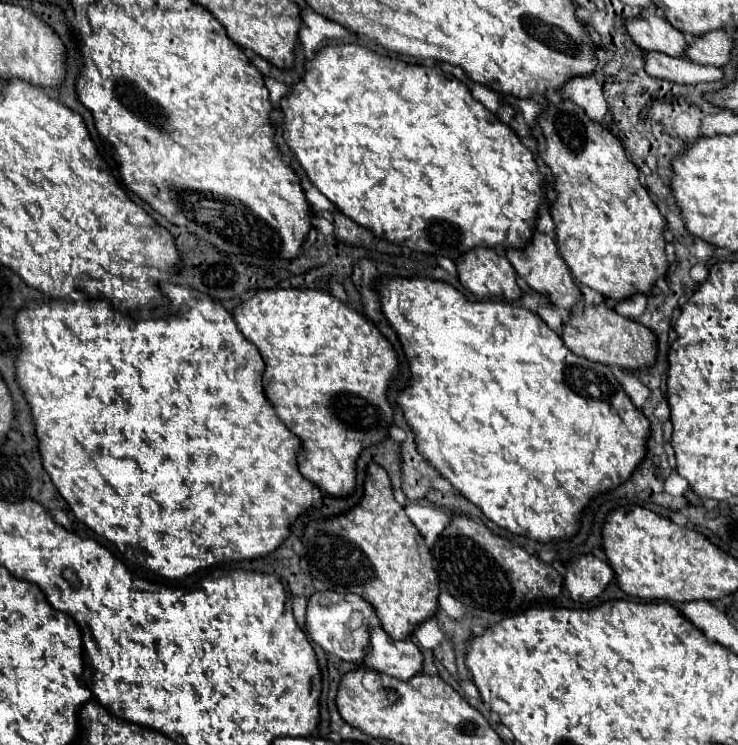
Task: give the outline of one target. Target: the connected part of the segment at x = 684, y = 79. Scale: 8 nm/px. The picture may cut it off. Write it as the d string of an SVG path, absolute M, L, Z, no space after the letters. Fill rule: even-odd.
M646 52L646 72L650 76L676 82L676 84L700 84L700 82L718 82L722 80L722 70L716 66L694 64L686 58L672 58L660 52Z

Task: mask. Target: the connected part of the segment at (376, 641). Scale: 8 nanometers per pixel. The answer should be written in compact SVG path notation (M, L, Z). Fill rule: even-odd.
M380 626L370 630L372 652L366 656L366 666L376 666L378 672L398 680L410 680L422 672L424 656L412 640L396 642Z

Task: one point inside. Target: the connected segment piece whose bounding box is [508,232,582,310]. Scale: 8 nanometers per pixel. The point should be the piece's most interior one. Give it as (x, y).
(541, 265)

